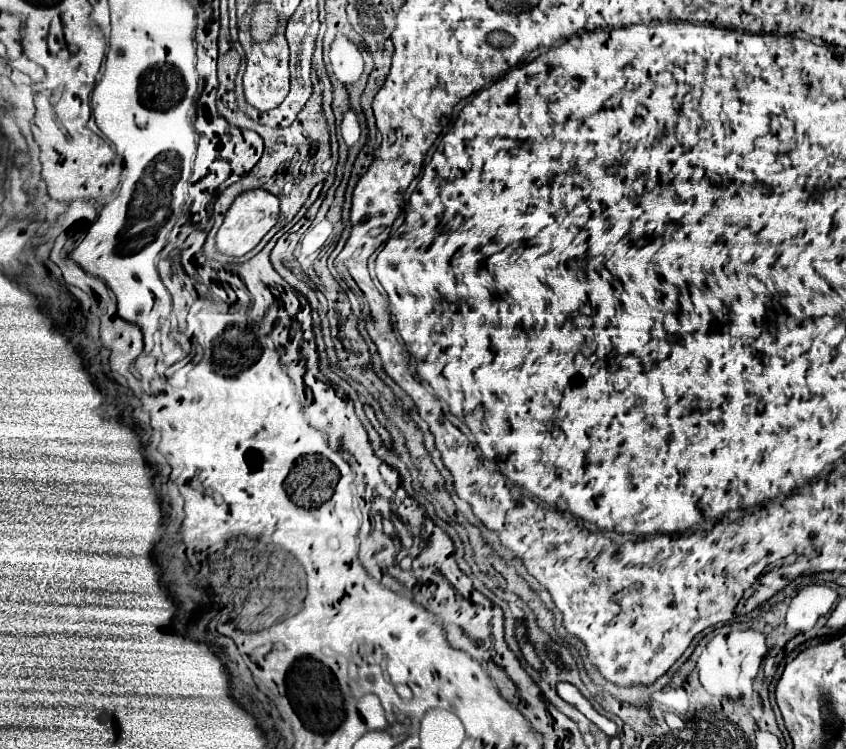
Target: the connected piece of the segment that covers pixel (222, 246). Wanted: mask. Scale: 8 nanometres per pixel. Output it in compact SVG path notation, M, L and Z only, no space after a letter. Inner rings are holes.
M249 189L243 191L241 195L237 195L237 199L231 203L229 211L225 213L225 221L217 233L217 251L221 251L223 255L229 257L241 257L245 253L249 253L259 241L261 237L277 223L279 217L279 199L265 191L265 189Z

